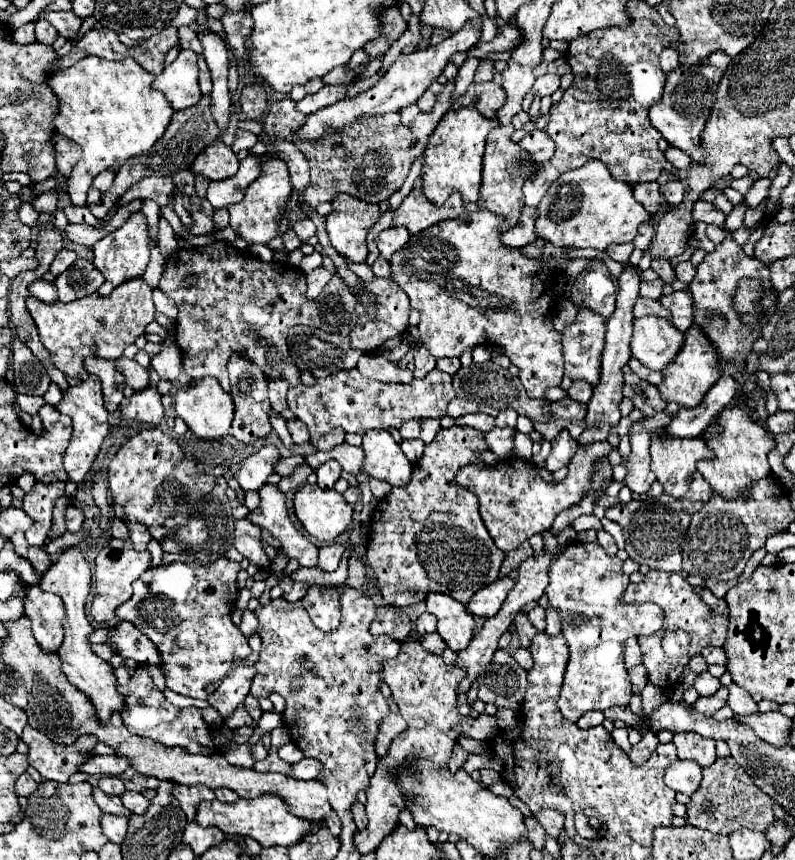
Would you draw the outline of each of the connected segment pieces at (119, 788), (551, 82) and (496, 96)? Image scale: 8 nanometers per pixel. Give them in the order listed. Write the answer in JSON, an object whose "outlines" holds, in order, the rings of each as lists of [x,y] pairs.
{"outlines":[[[[101,777],[99,787],[101,787],[101,791],[105,791],[109,795],[119,795],[119,793],[125,791],[123,781],[119,777]]],[[[543,75],[543,77],[537,77],[531,93],[535,97],[547,97],[547,95],[553,95],[557,89],[559,89],[559,75]]],[[[493,81],[489,83],[471,83],[469,89],[465,91],[465,95],[461,95],[453,107],[475,107],[481,115],[485,117],[495,117],[497,109],[503,105],[505,95],[503,95],[503,87],[495,85]]]]}

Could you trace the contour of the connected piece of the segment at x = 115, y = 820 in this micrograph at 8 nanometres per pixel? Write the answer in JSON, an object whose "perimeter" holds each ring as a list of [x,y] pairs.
{"perimeter":[[[103,813],[101,815],[101,827],[103,827],[103,833],[107,835],[109,841],[121,843],[125,839],[125,833],[127,833],[127,817]]]}

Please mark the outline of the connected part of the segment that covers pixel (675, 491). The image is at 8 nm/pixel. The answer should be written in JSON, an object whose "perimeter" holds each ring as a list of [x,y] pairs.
{"perimeter":[[[663,429],[651,431],[651,471],[657,475],[657,481],[673,497],[687,493],[695,465],[701,459],[713,459],[709,445],[695,439],[675,439],[669,437]]]}

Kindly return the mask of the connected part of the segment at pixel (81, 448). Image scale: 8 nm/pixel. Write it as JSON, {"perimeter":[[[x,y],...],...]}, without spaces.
{"perimeter":[[[91,375],[89,379],[81,381],[81,385],[71,387],[65,393],[65,397],[61,399],[61,403],[55,405],[55,409],[63,415],[69,415],[73,421],[73,437],[71,437],[71,443],[69,443],[65,455],[63,455],[63,467],[65,467],[71,481],[81,483],[83,477],[91,471],[95,455],[99,453],[99,447],[101,447],[105,435],[109,433],[109,421],[107,421],[109,413],[103,407],[103,395],[101,395],[99,379],[95,379]]]}

